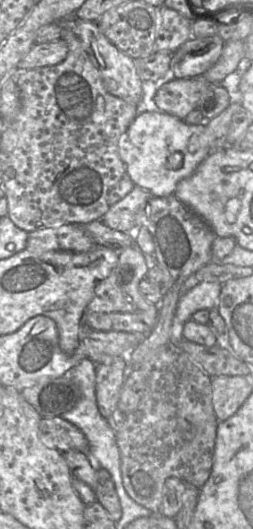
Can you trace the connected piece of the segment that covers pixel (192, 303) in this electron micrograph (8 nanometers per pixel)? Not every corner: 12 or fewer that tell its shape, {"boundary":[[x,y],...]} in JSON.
{"boundary":[[202,281],[183,292],[175,312],[173,343],[183,324],[218,307],[222,285]]}

